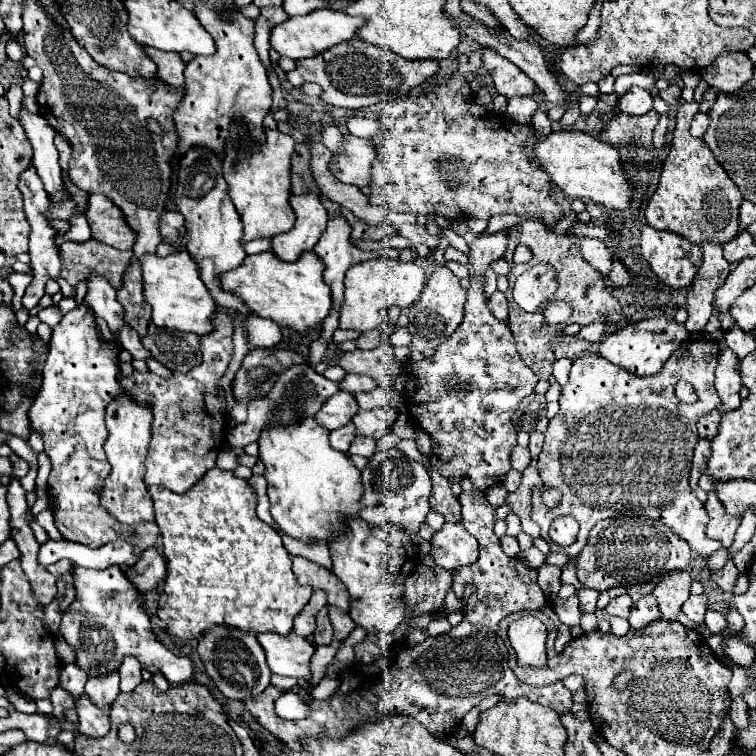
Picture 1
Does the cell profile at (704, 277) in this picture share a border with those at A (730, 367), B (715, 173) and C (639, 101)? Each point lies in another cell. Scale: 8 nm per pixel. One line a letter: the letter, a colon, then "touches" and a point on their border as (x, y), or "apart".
A: apart
B: touches (711, 242)
C: apart

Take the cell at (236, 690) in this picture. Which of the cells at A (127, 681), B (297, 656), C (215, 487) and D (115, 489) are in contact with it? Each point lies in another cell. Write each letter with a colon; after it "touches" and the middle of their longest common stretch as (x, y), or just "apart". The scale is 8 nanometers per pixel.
A: apart
B: touches (264, 652)
C: touches (226, 626)
D: apart

